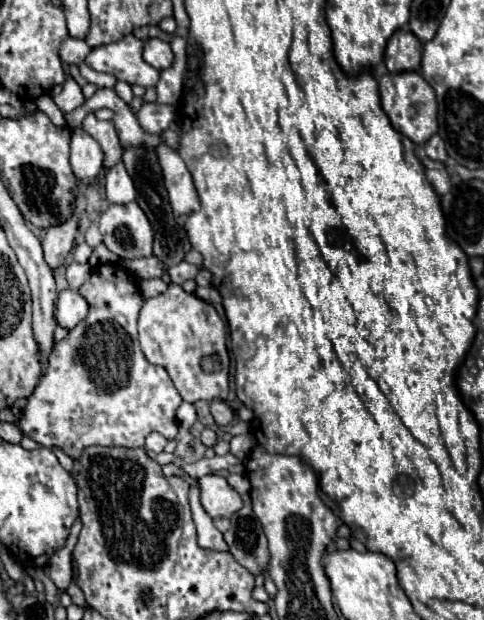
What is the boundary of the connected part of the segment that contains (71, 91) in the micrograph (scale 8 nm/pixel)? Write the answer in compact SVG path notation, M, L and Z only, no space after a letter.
M62 63L66 73L66 80L63 82L63 92L55 96L55 104L61 108L61 112L73 112L77 106L85 104L85 96L79 88L79 84L71 78L69 74L69 65Z

